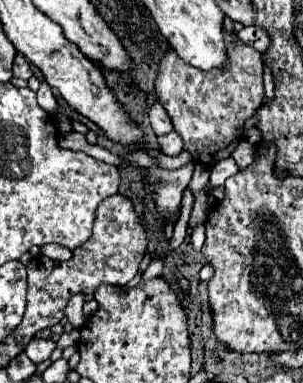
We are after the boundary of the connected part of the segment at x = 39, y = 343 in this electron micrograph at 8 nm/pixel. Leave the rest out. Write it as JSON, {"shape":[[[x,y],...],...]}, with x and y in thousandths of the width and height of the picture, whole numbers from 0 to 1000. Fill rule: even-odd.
{"shape":[[[109,883],[109,888],[83,903],[83,924],[89,924],[116,950],[135,950],[142,940],[155,940],[175,914],[182,914],[182,893],[162,888],[162,883]]]}

